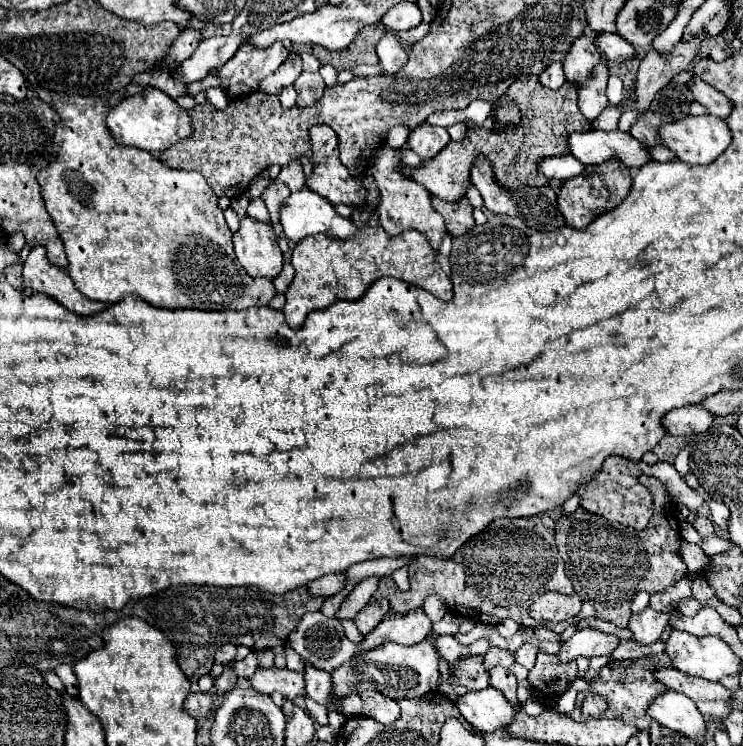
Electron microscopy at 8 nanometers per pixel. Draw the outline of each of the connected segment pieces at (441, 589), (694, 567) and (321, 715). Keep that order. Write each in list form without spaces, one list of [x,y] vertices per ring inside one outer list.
[[[529,518],[493,520],[483,532],[465,542],[453,558],[417,556],[411,566],[409,592],[401,592],[393,578],[387,576],[381,579],[377,594],[370,600],[373,602],[379,596],[387,598],[392,612],[407,614],[409,610],[421,608],[429,594],[437,594],[451,612],[473,622],[499,624],[505,618],[511,618],[527,628],[545,626],[545,622],[529,616],[529,606],[545,592],[575,594],[575,590],[573,582],[567,578],[565,562],[559,556],[555,538],[553,542],[529,542],[529,528]]]
[[[683,542],[681,544],[681,556],[683,556],[683,560],[685,560],[687,568],[689,568],[689,574],[705,570],[705,566],[711,562],[711,556],[707,556],[699,544]]]
[[[305,696],[305,706],[307,706],[307,712],[315,718],[315,722],[317,722],[319,726],[327,726],[327,708],[325,708],[325,706],[313,702],[313,700],[307,698],[307,696]]]

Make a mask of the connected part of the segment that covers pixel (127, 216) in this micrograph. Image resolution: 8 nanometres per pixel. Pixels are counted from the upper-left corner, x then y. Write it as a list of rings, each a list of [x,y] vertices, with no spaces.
[[[53,96],[53,108],[61,122],[53,136],[55,162],[37,176],[49,216],[65,244],[69,276],[77,290],[91,300],[115,304],[129,294],[157,308],[193,310],[245,310],[265,306],[275,296],[269,278],[249,278],[233,254],[231,230],[225,222],[217,196],[197,172],[173,170],[153,154],[121,146],[105,126],[109,104],[101,98]]]

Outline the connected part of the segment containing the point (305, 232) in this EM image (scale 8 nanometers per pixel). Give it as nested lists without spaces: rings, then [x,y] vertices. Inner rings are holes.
[[[309,188],[293,192],[283,202],[281,224],[285,236],[293,242],[315,234],[349,238],[357,232],[357,226],[351,220],[339,216],[327,198],[321,198]]]

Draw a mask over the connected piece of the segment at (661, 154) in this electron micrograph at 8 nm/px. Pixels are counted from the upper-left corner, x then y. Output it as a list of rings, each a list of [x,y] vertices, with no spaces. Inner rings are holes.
[[[653,146],[653,148],[647,148],[647,150],[649,150],[651,158],[653,158],[653,160],[657,160],[657,162],[669,162],[669,160],[677,160],[675,156],[671,156],[671,154],[667,152],[667,146]]]

